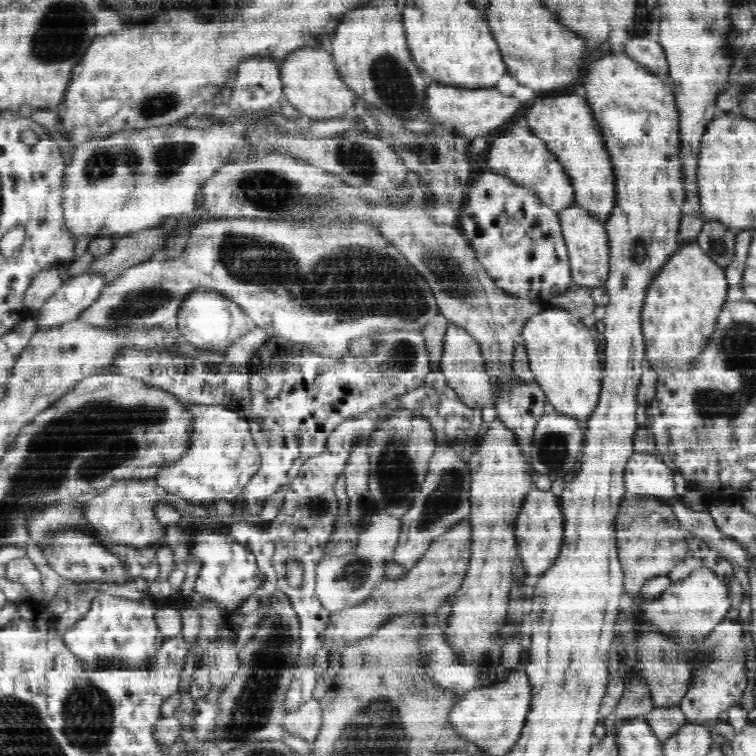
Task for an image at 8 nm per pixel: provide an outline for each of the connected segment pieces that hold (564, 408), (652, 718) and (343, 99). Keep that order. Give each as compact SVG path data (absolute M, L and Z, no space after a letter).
M545 307L540 314L528 320L521 334L525 340L524 348L528 355L530 369L532 369L535 382L544 391L545 400L554 406L557 413L586 421L598 404L604 378L602 364L596 351L598 344L596 344L595 331L586 327L580 316L575 316L565 308Z
M679 705L654 707L643 718L662 743L688 723Z
M318 47L295 50L280 63L280 81L285 98L300 114L306 114L311 119L342 118L352 111L352 104L359 96L346 82L342 82L338 72L331 51Z

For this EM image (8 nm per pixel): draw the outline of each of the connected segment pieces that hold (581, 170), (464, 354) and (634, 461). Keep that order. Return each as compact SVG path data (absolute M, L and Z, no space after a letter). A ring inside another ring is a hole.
M571 92L566 96L562 94L564 93L548 96L550 100L540 100L540 97L535 99L532 108L528 109L526 120L532 128L532 133L538 134L547 144L548 150L563 163L564 170L571 177L572 186L575 187L574 204L606 223L616 206L616 177L612 172L611 154L602 140L600 125L594 119L587 97Z
M452 324L452 326L446 330L441 358L442 364L440 364L440 368L442 368L444 376L446 376L448 386L452 386L452 391L464 401L464 404L468 404L470 409L473 409L472 406L474 406L474 404L480 404L480 408L492 406L492 381L485 368L485 360L482 356L480 345L464 328Z
M635 452L626 464L625 491L643 498L674 500L677 497L673 472L660 458Z

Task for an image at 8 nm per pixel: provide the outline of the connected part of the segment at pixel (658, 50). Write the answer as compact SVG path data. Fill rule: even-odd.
M649 37L632 38L623 45L623 48L630 58L642 64L649 72L668 80L669 65L667 56L659 41L652 41Z

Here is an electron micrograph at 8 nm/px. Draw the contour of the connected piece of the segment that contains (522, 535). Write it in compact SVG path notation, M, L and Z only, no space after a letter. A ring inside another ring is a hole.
M532 489L526 496L523 508L515 523L515 535L517 540L518 561L522 563L522 568L526 570L528 576L536 579L540 574L544 574L556 562L560 550L564 543L564 516L560 498L551 491Z

